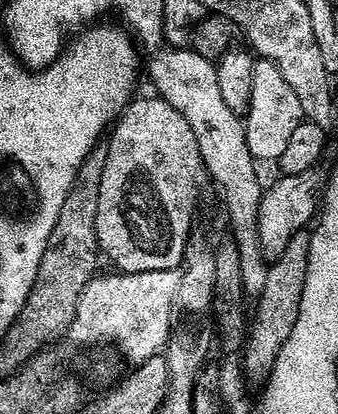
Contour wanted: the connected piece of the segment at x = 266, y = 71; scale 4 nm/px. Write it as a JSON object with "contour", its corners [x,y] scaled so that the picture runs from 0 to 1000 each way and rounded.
{"contour":[[[772,143],[751,155],[737,258],[719,290],[731,355],[763,391],[817,391],[820,379],[837,374],[849,345],[861,338],[861,316],[873,316],[867,292],[891,300],[896,290],[879,278],[885,239],[873,229],[873,220],[855,225],[858,217],[861,210],[849,210],[849,191],[837,191],[837,181],[825,171],[825,162],[814,162],[814,152]]]}

